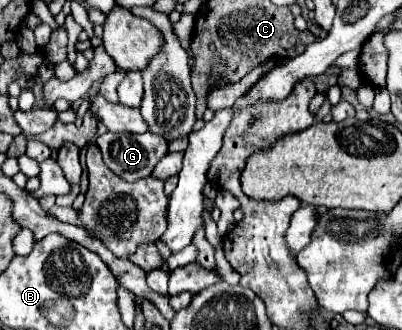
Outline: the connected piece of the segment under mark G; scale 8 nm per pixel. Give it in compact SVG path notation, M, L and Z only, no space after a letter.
M105 133L97 139L105 165L125 181L149 177L161 157L167 155L169 141L157 133Z

